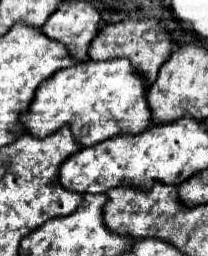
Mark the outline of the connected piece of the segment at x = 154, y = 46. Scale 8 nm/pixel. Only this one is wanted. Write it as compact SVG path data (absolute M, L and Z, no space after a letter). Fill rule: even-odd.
M141 19L141 21L121 21L115 25L105 25L95 41L91 41L89 57L91 61L109 61L109 59L129 59L133 69L145 79L147 85L151 85L157 79L157 73L161 65L169 59L173 49L173 43L167 35L167 31L161 27L161 23L153 19Z

